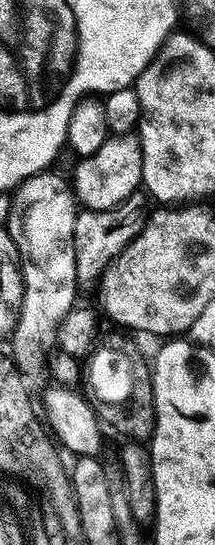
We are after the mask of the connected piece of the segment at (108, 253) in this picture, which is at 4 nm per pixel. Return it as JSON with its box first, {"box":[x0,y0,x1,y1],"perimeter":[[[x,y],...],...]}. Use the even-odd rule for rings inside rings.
{"box":[74,191,148,281],"perimeter":[[[145,191],[133,192],[124,202],[120,202],[114,208],[91,212],[79,211],[76,218],[76,230],[74,231],[74,249],[76,250],[76,270],[79,281],[95,281],[101,277],[106,265],[111,264],[114,258],[121,254],[132,241],[144,230],[148,219],[148,196]]]}

